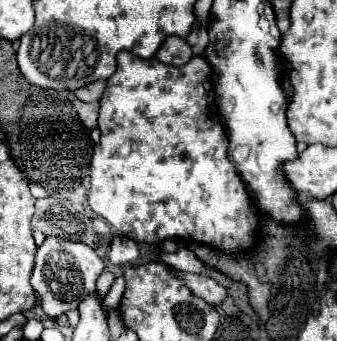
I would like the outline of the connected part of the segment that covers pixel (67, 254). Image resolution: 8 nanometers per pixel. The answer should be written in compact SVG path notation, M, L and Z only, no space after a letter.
M47 236L45 242L39 246L35 256L35 268L31 276L31 286L39 294L41 308L47 316L61 316L81 304L89 296L89 292L95 290L95 280L103 272L105 264L95 254L95 250L81 242L63 240L57 236Z

